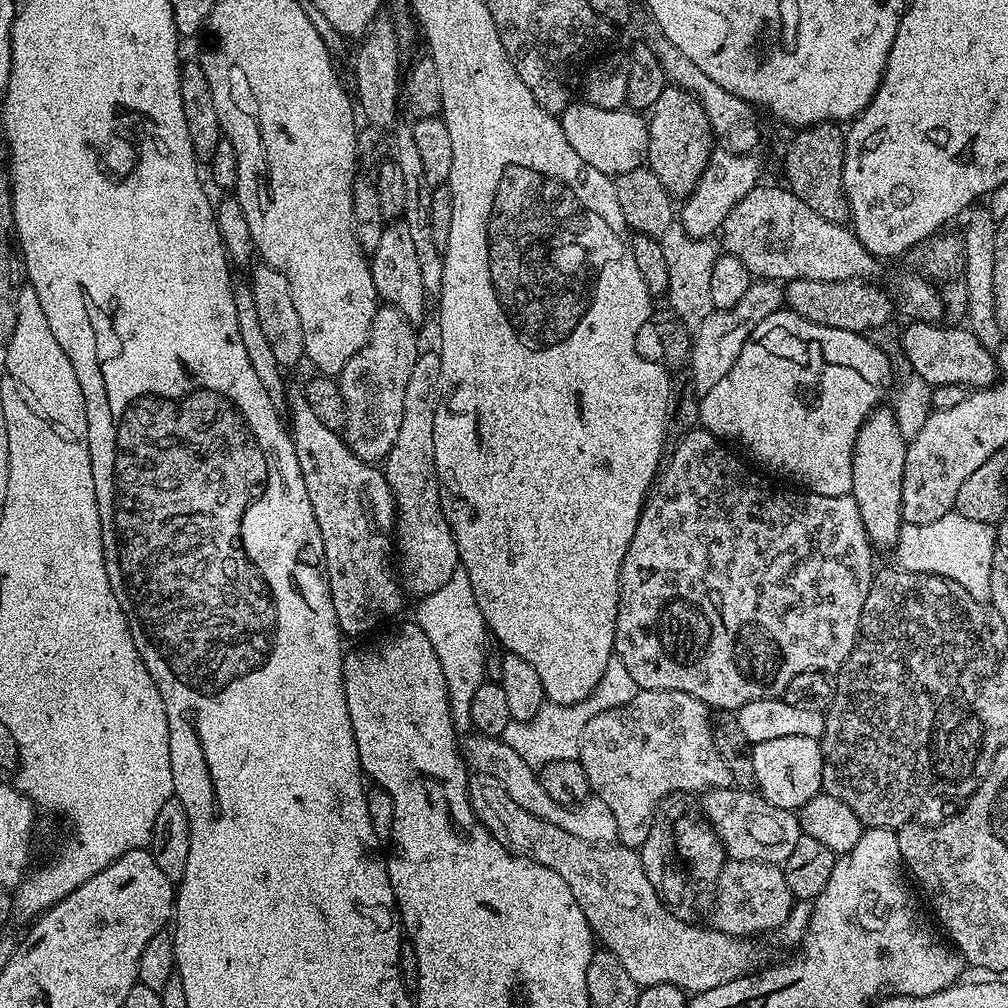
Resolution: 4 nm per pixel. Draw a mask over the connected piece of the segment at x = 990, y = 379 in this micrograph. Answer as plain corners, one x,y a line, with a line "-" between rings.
926,320
908,322
905,325
904,333
900,336
900,348
912,367
911,371
929,386
960,384
969,390
979,390
997,383
993,349
982,346
971,328
943,328
943,323

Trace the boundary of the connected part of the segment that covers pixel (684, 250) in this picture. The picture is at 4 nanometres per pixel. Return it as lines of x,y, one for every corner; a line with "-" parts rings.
674,220
663,236
659,237
662,254
665,255
668,290
666,300
669,308
680,321
694,332
715,311
710,293
710,273
718,255
718,248
706,238
693,237
684,231
679,221

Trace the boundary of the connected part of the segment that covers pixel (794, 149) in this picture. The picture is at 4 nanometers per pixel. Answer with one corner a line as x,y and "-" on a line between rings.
839,123
811,124
808,128
801,128
795,133
796,137
788,144
784,152
784,176
787,187
814,214
822,214
835,224
847,225
850,220
848,199
844,193
844,138
845,129

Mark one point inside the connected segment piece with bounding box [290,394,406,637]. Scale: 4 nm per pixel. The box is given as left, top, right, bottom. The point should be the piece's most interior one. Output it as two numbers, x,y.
355,509

